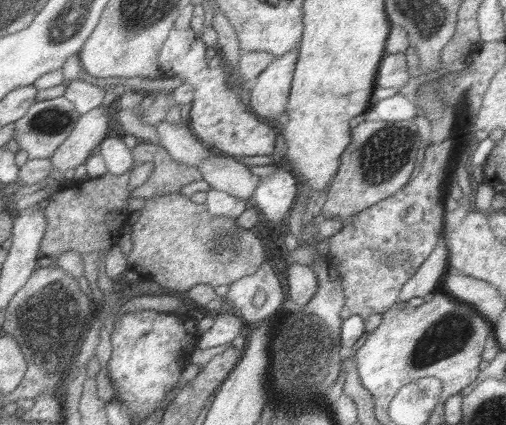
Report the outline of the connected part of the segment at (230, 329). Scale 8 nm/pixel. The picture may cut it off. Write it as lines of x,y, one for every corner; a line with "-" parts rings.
214,313
214,323
212,327
196,341
196,349
208,349
208,347
218,347
224,343
232,343
234,337
240,335
244,329
244,321
238,315
228,315
228,313

